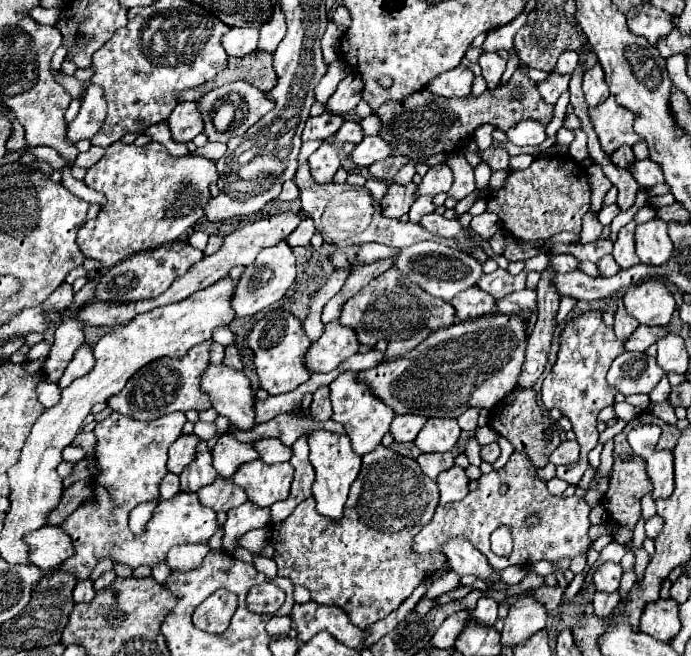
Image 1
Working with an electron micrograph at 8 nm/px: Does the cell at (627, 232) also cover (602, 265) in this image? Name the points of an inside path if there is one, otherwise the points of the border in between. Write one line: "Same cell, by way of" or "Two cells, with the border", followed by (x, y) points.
Two cells, with the border (611, 254), (613, 255), (613, 258), (617, 261), (617, 264), (622, 269)

